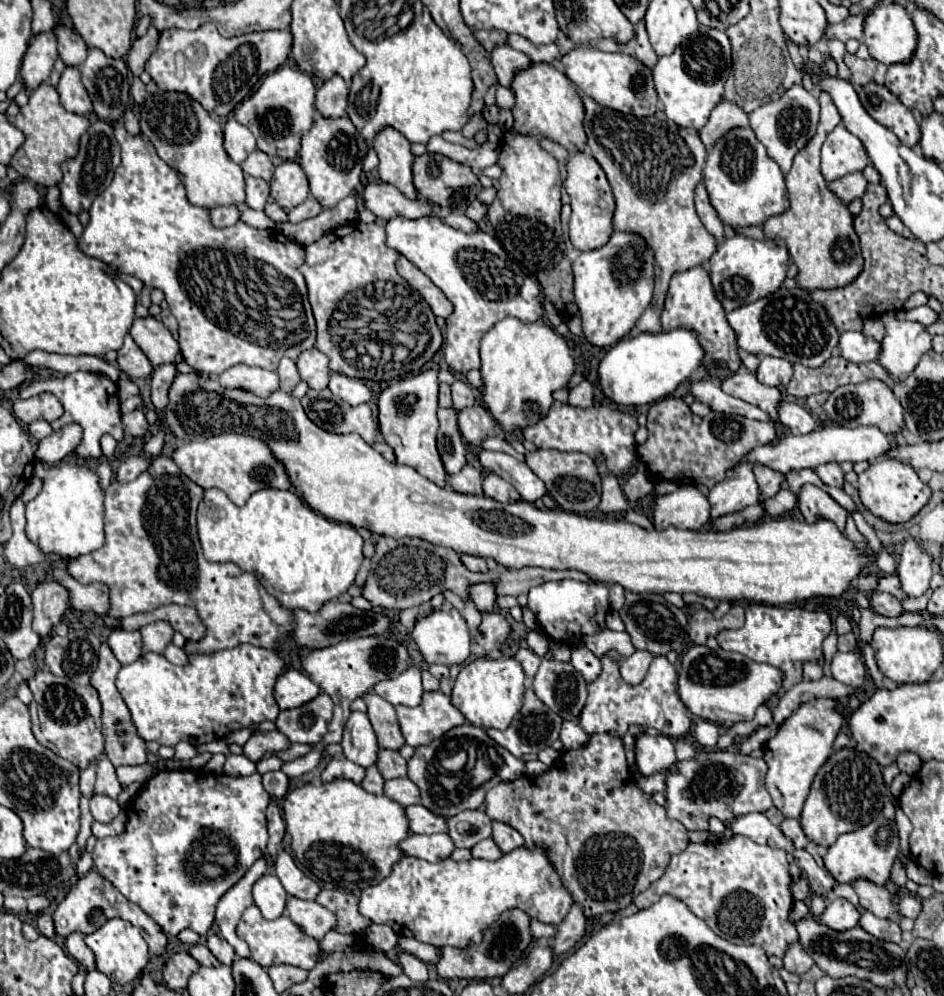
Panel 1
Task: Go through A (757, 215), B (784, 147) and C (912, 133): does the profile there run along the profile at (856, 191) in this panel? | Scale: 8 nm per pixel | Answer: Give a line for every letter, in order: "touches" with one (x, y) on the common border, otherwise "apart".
A: apart
B: apart
C: apart

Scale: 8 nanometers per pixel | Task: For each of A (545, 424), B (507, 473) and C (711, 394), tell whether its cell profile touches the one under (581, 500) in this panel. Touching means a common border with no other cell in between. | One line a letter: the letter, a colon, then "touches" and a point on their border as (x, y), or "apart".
A: touches (568, 451)
B: touches (537, 476)
C: apart

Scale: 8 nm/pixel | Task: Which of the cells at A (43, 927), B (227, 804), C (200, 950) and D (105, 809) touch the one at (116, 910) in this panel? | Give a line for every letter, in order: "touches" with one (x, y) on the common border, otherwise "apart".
A: touches (54, 925)
B: touches (130, 900)
C: apart
D: apart

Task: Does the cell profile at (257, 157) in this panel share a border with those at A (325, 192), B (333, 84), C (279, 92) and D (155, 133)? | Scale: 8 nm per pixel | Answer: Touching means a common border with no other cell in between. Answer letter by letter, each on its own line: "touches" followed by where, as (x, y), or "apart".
A: apart
B: apart
C: touches (263, 152)
D: touches (241, 169)

